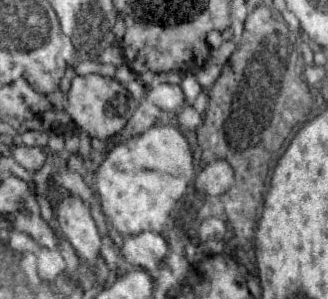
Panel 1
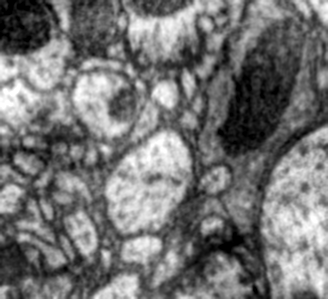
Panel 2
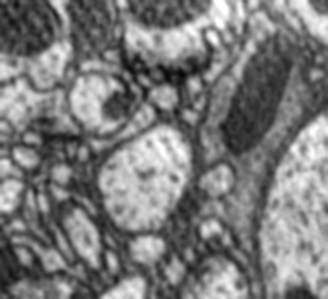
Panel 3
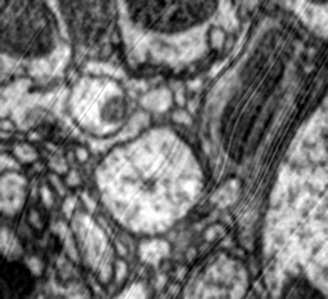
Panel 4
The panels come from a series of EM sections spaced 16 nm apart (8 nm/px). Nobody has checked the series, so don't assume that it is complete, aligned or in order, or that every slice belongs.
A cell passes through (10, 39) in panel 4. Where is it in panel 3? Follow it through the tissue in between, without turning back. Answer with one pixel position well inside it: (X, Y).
(18, 34)

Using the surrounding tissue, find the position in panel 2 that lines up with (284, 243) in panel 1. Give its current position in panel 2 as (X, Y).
(287, 241)

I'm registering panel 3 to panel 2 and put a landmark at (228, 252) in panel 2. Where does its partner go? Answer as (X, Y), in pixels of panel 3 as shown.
(225, 257)

